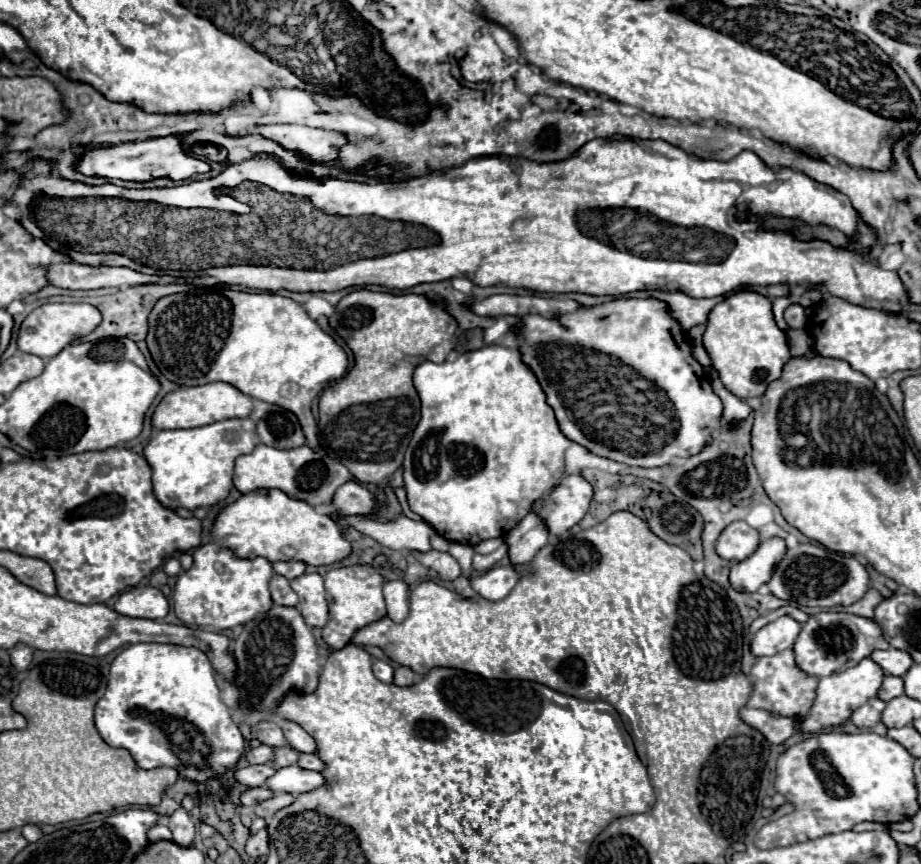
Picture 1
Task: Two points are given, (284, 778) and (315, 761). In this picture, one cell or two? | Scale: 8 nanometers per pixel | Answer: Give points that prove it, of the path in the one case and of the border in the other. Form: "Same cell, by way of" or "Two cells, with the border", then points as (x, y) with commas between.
Two cells, with the border (297, 765), (299, 765), (299, 767), (302, 767), (303, 769), (322, 772)

